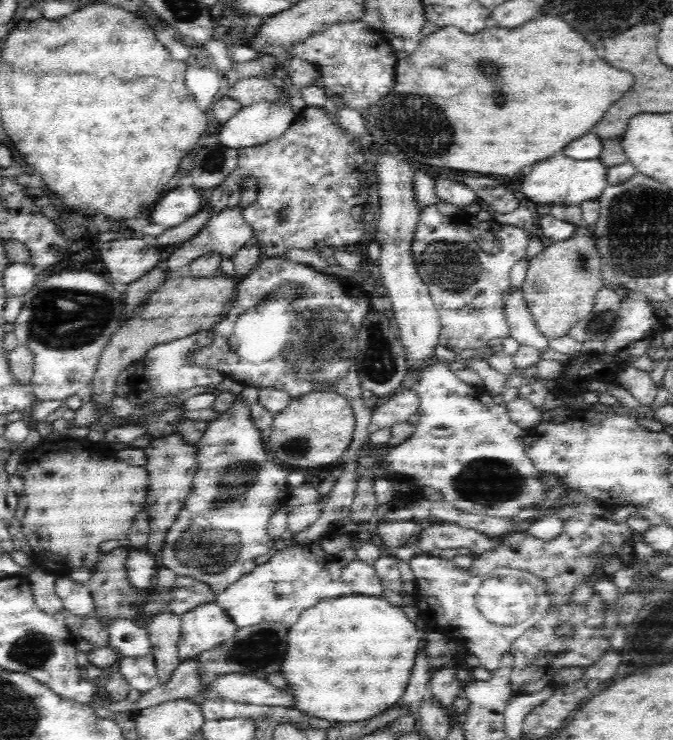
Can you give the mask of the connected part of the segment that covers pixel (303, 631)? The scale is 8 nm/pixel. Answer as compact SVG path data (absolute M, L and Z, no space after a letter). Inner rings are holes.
M351 592L306 609L287 639L282 674L293 688L295 707L304 714L342 723L368 720L398 702L425 642L402 606Z

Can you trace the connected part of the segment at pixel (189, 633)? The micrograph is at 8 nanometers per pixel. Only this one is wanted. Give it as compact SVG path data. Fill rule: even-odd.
M216 601L195 606L181 614L180 659L192 659L196 654L212 650L221 642L234 638L238 629Z

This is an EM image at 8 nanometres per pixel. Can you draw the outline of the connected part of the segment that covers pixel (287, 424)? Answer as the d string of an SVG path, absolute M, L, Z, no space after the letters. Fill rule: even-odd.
M314 392L301 398L291 400L290 404L273 418L270 438L267 446L272 450L275 460L296 466L296 468L318 468L318 466L331 465L345 453L353 439L355 429L355 416L346 398L330 392Z

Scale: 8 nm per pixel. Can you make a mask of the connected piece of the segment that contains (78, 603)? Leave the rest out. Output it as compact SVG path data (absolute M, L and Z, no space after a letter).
M69 575L56 578L54 591L62 599L63 608L84 616L92 610L92 595L85 584L72 580Z

